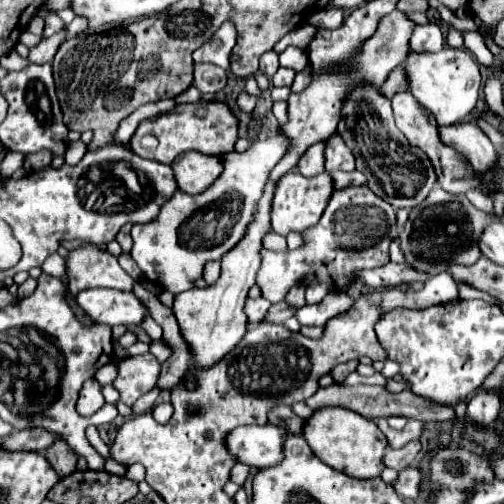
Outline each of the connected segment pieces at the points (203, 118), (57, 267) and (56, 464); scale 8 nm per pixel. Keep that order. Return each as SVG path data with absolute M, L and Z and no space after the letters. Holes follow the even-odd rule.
M193 102L193 104L179 104L171 112L161 114L151 120L143 120L129 140L127 148L131 148L135 154L143 158L157 160L161 164L171 164L179 154L195 150L203 152L209 156L217 154L227 154L233 150L233 144L237 140L237 118L231 114L231 110L221 104L221 102ZM145 136L155 136L157 138L157 148L147 150L143 148L143 138Z
M53 254L51 258L47 258L41 266L41 270L49 276L55 276L59 278L65 286L67 286L67 268L65 268L65 260L59 256L59 254Z
M57 440L57 444L47 448L43 456L49 460L51 468L57 472L59 478L69 476L77 470L77 454L67 444L63 444L63 440Z

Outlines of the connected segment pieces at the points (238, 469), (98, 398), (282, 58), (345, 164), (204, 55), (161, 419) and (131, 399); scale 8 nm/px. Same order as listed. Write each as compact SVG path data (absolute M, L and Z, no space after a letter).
M235 464L235 468L231 468L229 480L235 482L235 484L239 484L239 486L243 486L247 474L249 474L249 466L247 464Z
M95 378L87 380L87 384L83 384L79 400L77 400L77 412L81 416L93 416L101 406L103 406L103 394L101 394L101 386Z
M291 46L291 48L285 48L281 54L279 54L279 64L281 66L287 66L287 68L293 68L295 72L299 72L299 70L303 70L305 66L307 66L307 54L303 52L303 50L299 50L299 48L295 48L295 46Z
M333 136L327 142L325 148L325 170L343 170L343 172L353 172L355 170L355 158L351 156L351 150L343 144L341 136Z
M225 22L211 40L207 40L201 48L193 52L193 60L211 62L215 66L221 66L223 70L229 70L229 54L233 46L235 46L235 26L231 22Z
M161 403L152 410L152 415L155 420L161 424L168 422L172 416L174 409L171 403Z
M151 352L123 358L117 362L117 366L119 366L119 376L115 378L113 386L119 392L119 402L127 406L133 406L139 396L147 394L157 384L161 368Z

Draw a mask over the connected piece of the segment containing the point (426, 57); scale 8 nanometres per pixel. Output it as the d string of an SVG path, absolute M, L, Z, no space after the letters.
M445 46L441 52L413 52L409 50L407 60L401 64L405 70L405 78L409 82L409 92L419 100L421 106L425 106L429 112L433 112L437 124L447 126L465 120L471 110L477 104L479 88L481 88L481 74L479 64L475 62L475 56L465 48L449 48Z

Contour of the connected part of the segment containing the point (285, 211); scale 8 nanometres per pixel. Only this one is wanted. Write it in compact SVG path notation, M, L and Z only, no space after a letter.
M287 172L287 176L279 178L279 184L275 188L275 196L271 202L271 228L281 234L287 236L291 230L295 232L303 232L305 228L313 226L319 222L329 198L333 192L333 178L323 172L317 176L303 176L301 172Z

